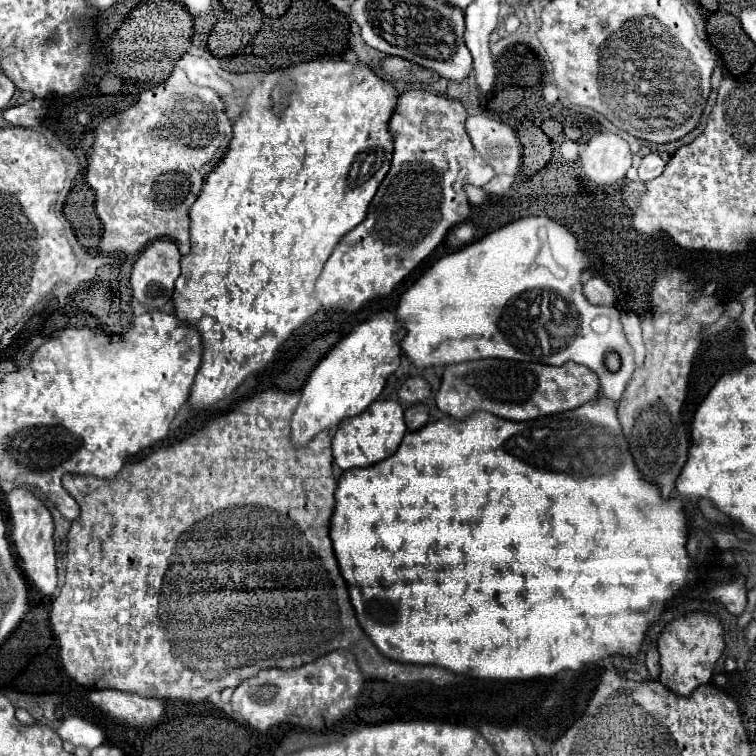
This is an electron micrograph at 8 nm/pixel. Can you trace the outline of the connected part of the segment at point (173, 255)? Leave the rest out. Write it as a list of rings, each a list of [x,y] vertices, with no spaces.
[[[156,240],[134,262],[130,278],[134,298],[148,308],[162,308],[172,298],[178,276],[178,246],[170,240]]]

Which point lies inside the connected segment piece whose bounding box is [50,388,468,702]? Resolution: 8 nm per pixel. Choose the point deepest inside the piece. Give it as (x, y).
(141, 573)

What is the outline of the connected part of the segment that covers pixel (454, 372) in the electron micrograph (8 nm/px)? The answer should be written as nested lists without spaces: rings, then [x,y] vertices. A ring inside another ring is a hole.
[[[474,360],[474,362],[460,362],[460,364],[448,364],[444,368],[442,374],[442,382],[440,388],[436,392],[436,406],[452,416],[452,418],[466,418],[476,410],[484,410],[490,414],[496,414],[500,418],[506,420],[514,420],[514,422],[526,422],[526,420],[534,420],[540,416],[548,416],[548,414],[558,414],[564,410],[572,410],[578,408],[590,400],[594,400],[598,396],[600,384],[596,384],[596,374],[586,368],[580,366],[576,362],[568,362],[562,366],[550,366],[546,364],[534,364],[534,362],[506,362],[506,360]]]

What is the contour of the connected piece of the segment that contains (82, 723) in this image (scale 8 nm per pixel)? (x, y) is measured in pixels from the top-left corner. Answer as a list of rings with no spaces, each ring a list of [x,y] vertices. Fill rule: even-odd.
[[[64,716],[56,726],[56,734],[62,740],[72,742],[74,746],[84,746],[88,750],[94,750],[104,742],[102,730],[80,716]]]

